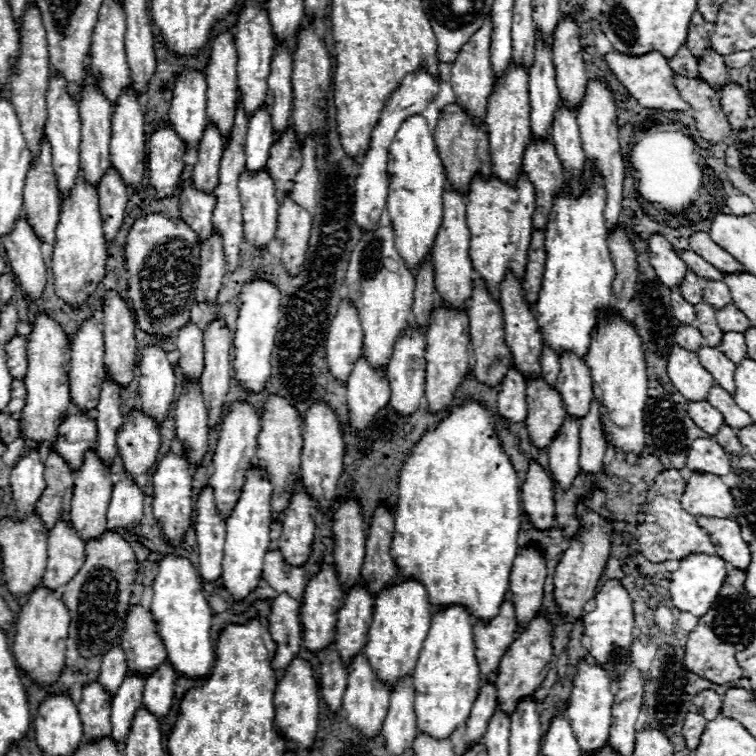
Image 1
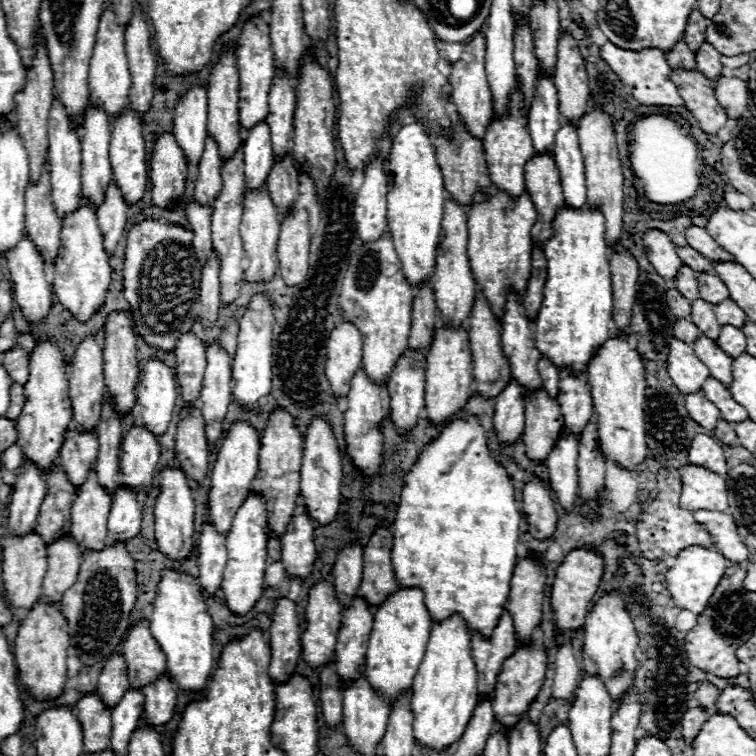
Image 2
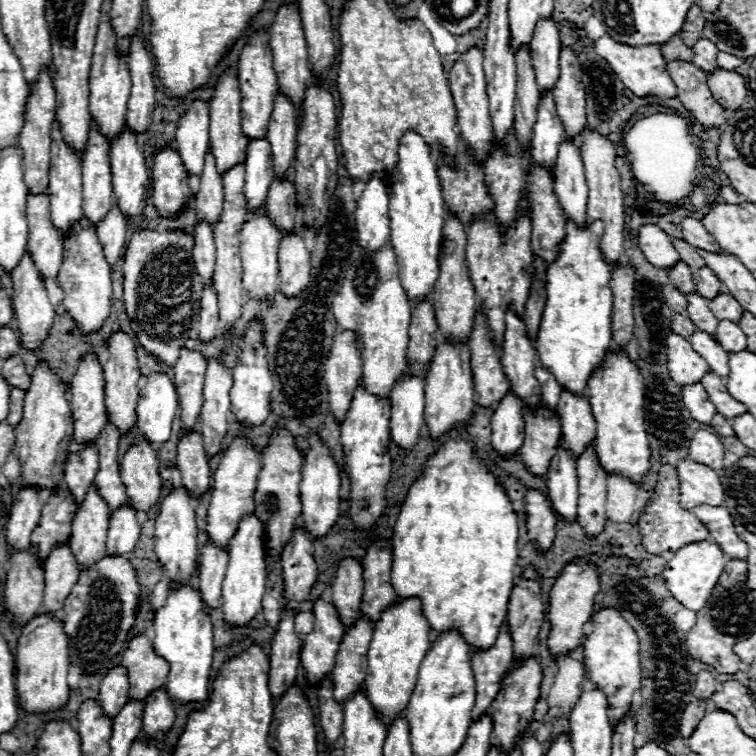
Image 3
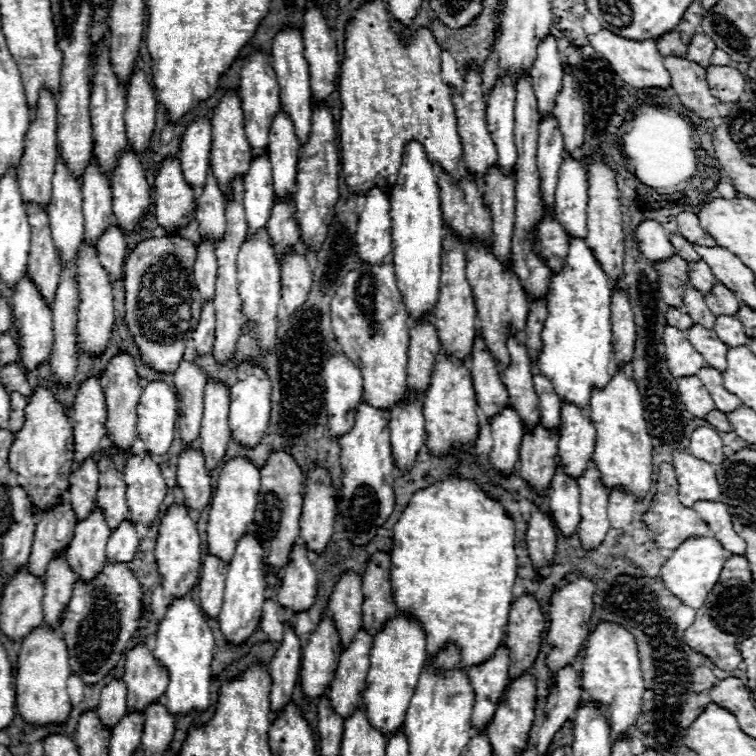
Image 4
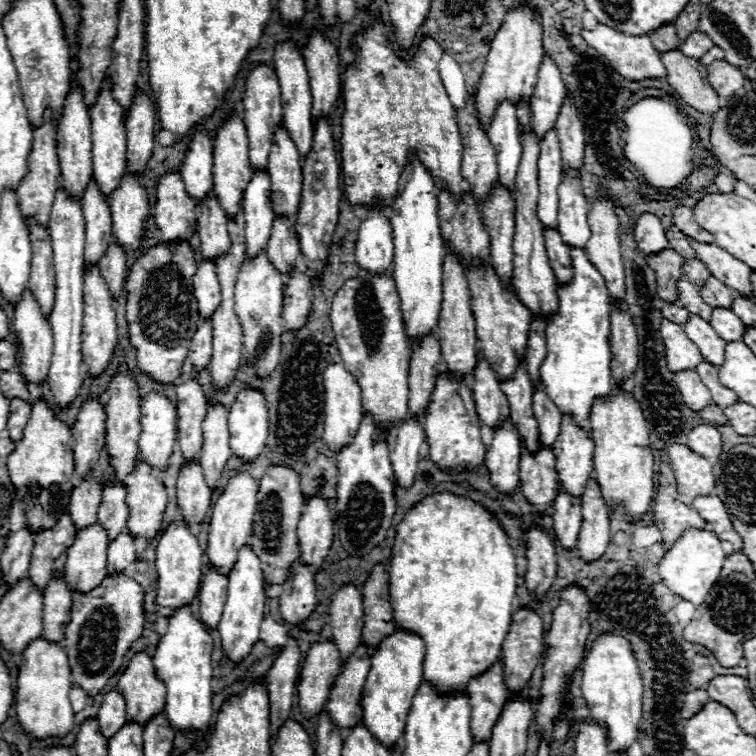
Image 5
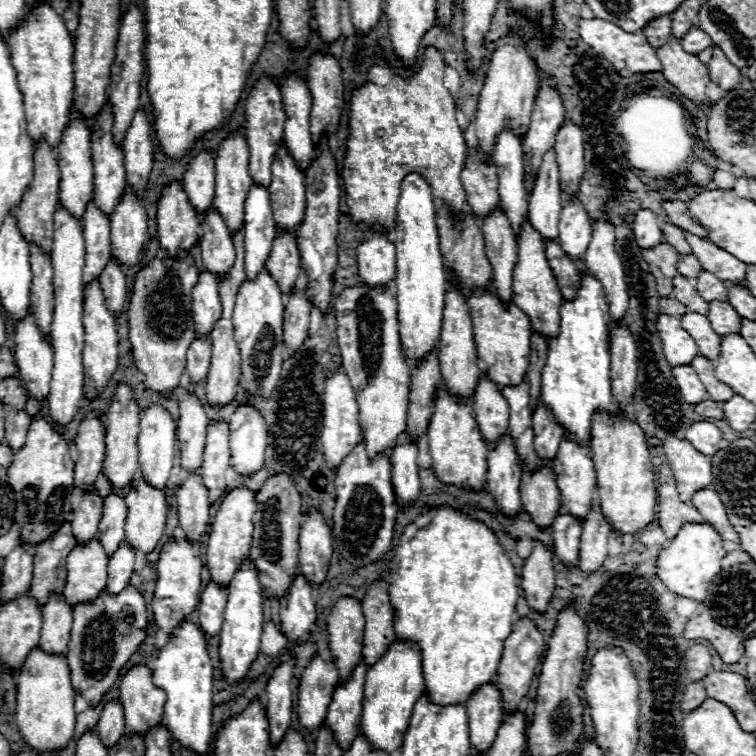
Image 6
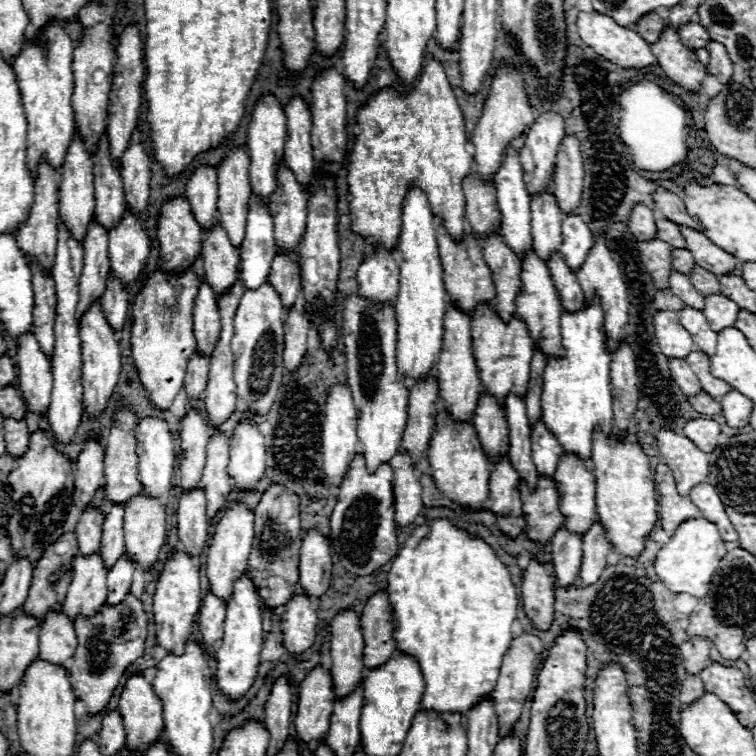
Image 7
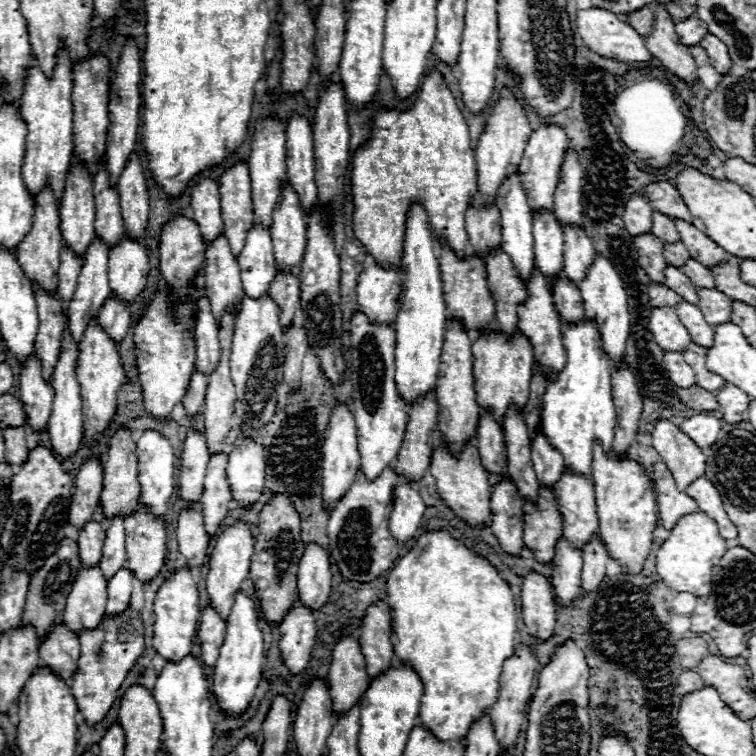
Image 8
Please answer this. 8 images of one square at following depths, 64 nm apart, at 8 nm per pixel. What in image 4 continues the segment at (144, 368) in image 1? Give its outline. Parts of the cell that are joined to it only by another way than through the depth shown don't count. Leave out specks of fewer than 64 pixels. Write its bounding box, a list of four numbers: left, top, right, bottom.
[138,382,178,458]

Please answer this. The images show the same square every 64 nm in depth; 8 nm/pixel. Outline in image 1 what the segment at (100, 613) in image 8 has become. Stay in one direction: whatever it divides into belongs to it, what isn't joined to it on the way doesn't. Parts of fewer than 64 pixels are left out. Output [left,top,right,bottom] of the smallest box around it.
[70,452,112,542]

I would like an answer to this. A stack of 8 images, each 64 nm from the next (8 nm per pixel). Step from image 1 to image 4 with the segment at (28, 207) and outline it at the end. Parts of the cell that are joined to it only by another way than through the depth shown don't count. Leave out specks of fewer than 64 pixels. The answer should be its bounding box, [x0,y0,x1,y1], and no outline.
[28,204,60,306]

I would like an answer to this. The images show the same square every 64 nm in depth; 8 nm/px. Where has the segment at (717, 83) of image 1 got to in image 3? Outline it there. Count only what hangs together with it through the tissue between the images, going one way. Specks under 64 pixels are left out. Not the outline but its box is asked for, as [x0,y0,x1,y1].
[692,38,718,72]

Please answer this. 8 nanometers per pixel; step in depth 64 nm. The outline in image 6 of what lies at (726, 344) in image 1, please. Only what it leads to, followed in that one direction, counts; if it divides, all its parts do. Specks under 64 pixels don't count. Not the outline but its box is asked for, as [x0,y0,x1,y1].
[708,300,740,336]

